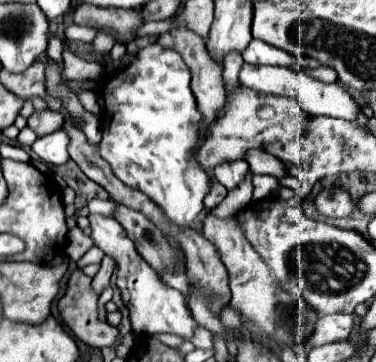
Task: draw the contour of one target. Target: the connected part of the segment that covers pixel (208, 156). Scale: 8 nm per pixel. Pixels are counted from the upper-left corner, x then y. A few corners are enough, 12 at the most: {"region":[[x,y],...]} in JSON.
{"region":[[229,93],[201,169],[263,143],[301,137],[307,113],[289,97]]}

